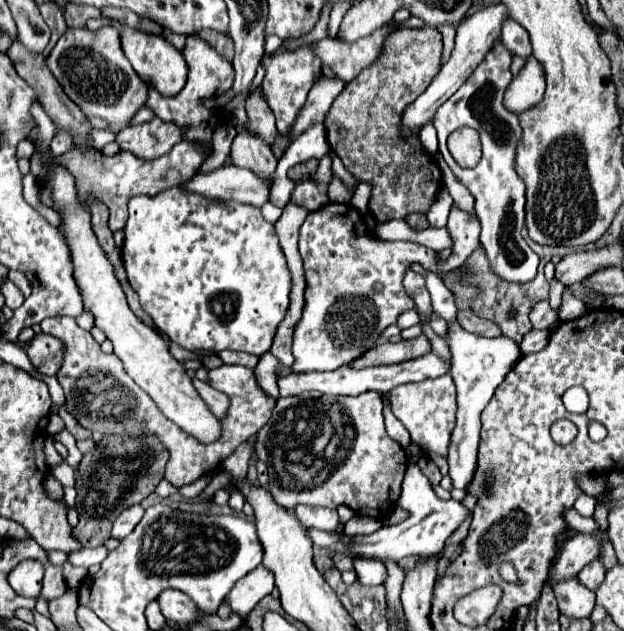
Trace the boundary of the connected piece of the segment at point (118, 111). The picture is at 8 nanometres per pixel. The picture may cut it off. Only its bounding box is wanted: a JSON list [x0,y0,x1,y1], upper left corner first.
[47,27,147,131]

